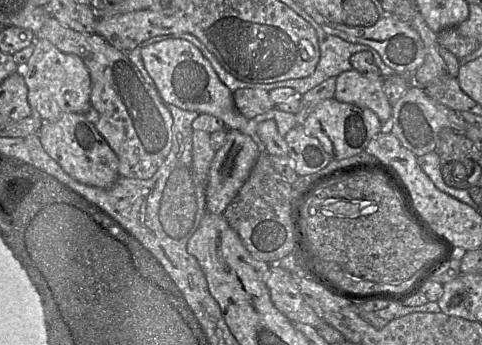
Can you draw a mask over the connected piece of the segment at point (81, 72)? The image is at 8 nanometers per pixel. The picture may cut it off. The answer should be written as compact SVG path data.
M35 38L33 46L34 51L26 65L18 69L22 71L32 110L44 122L56 121L66 113L79 113L90 103L91 93L90 75L81 58L61 52L46 39Z

